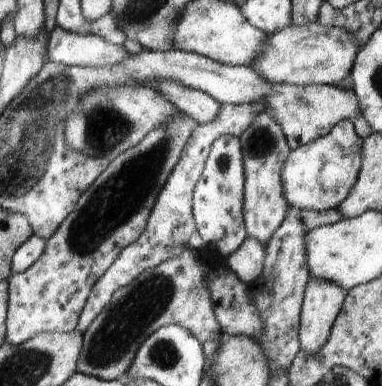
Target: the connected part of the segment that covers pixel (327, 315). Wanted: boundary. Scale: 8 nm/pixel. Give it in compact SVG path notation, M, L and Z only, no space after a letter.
M311 279L304 293L299 331L300 351L307 357L316 356L325 348L346 298L347 291L342 287Z

